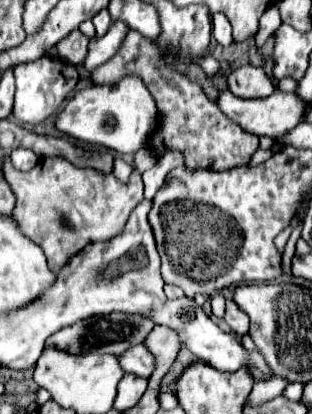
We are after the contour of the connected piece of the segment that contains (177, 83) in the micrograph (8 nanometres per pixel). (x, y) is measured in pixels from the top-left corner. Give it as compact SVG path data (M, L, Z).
M129 29L129 33L125 35L125 41L121 43L121 49L117 51L117 55L113 59L109 59L105 65L97 67L91 71L91 83L115 83L119 81L125 73L135 73L139 75L149 93L153 95L155 99L155 105L157 105L157 127L151 131L149 135L149 141L147 141L147 147L153 151L155 159L159 161L165 153L169 151L179 151L183 153L185 157L185 167L191 169L191 171L197 171L197 169L209 169L209 171L229 171L229 169L235 169L235 167L243 167L251 161L253 153L257 151L257 135L251 135L247 131L243 131L237 123L229 121L213 101L209 101L209 97L203 93L203 89L191 81L189 77L185 77L183 73L175 71L169 61L165 57L161 57L161 53L157 53L157 47L153 45L153 41L141 37L141 33Z

